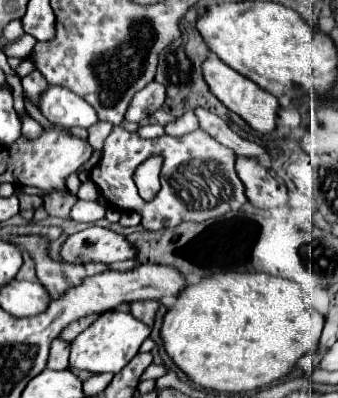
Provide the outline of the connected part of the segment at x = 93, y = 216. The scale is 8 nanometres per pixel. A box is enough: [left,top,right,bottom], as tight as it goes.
[70,201,106,223]

